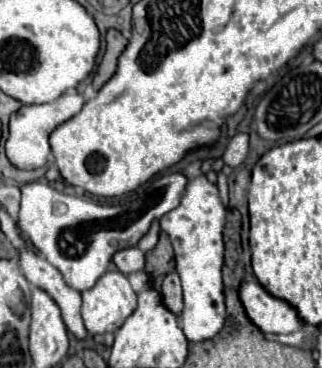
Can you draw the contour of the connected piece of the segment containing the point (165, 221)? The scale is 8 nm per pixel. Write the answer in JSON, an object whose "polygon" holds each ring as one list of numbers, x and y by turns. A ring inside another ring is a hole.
{"polygon":[[204,175,190,181,180,199,180,205,160,217,160,227,164,233,168,233,170,243,174,247,176,273,180,275,182,281,184,311,180,317,180,325,188,341,212,339,222,329,226,319,224,283,222,283,224,217,226,217,226,207,220,201,218,187,210,183]]}

